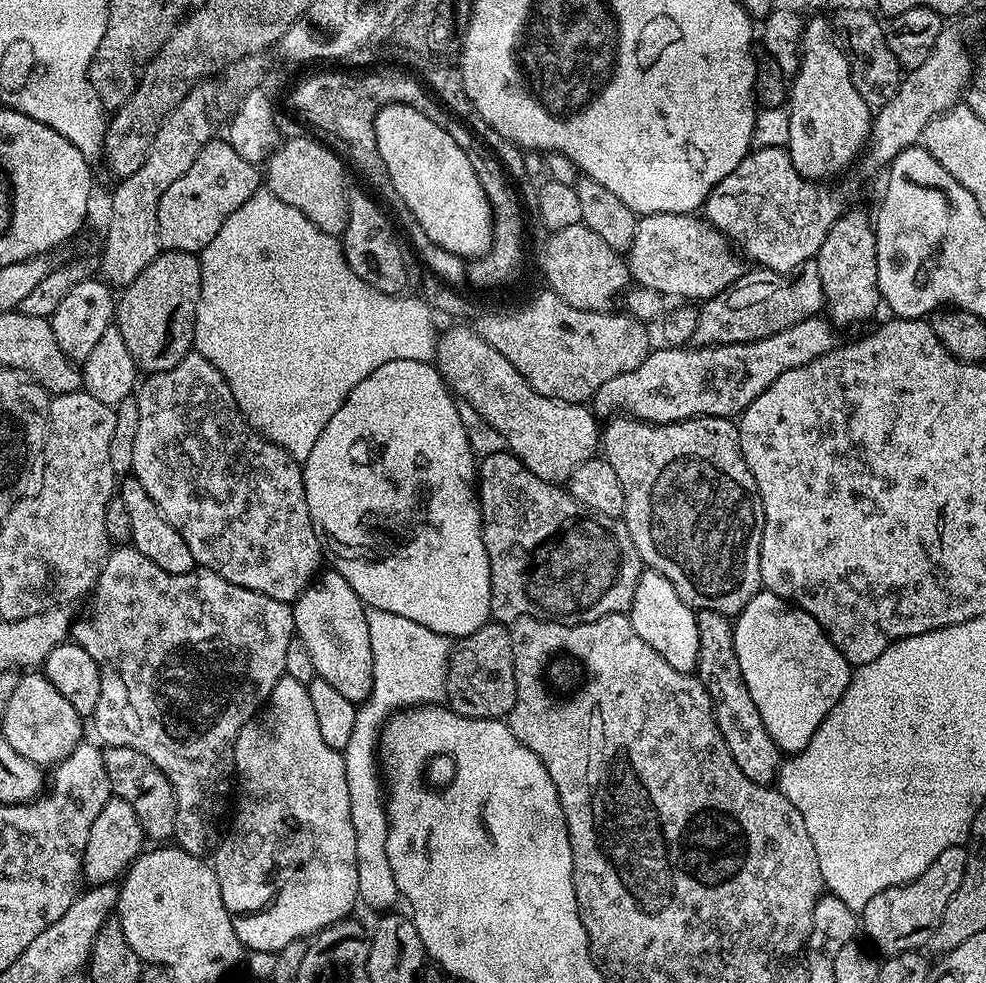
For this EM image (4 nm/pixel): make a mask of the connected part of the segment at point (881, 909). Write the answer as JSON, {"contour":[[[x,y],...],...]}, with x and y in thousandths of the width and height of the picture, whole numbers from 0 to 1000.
{"contour":[[[981,862],[955,865],[955,869],[951,869],[948,877],[931,893],[895,905],[895,909],[886,909],[874,929],[874,948],[884,955],[883,963],[889,969],[897,968],[898,974],[936,965],[944,957],[947,946],[951,946],[951,938],[955,938],[959,918],[963,918],[968,905],[976,901],[981,876]]]}

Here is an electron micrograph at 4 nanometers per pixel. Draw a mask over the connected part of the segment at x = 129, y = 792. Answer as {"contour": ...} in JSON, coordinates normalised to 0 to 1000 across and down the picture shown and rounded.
{"contour":[[[132,759],[106,760],[104,766],[115,811],[129,816],[136,823],[136,828],[140,828],[140,836],[151,856],[173,856],[178,849],[178,809],[168,787],[160,783],[160,779],[156,779],[156,775],[148,771],[148,767],[132,763]]]}

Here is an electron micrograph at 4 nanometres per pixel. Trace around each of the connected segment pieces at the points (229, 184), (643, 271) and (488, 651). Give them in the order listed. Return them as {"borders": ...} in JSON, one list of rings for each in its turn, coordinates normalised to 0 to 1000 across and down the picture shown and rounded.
{"borders":[[[[216,140],[197,161],[193,173],[176,185],[172,193],[164,197],[160,205],[160,242],[163,253],[171,256],[207,255],[217,238],[225,234],[225,226],[237,218],[259,195],[265,194],[266,175],[261,168],[254,166],[237,153],[237,149],[227,140]]],[[[693,216],[650,219],[645,225],[635,263],[638,282],[648,292],[663,295],[673,303],[691,301],[689,304],[694,307],[713,307],[727,301],[746,288],[757,276],[756,266],[744,255],[738,241],[717,224]]],[[[506,633],[491,635],[481,645],[468,647],[459,654],[452,686],[453,719],[477,730],[506,732],[514,729],[523,713],[521,657],[519,644]]]]}

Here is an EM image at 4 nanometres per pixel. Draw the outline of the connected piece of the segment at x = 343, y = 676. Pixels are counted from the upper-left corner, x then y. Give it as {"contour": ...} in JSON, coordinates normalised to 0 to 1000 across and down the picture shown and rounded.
{"contour":[[[329,580],[304,603],[295,615],[300,634],[299,646],[310,655],[317,670],[317,682],[324,691],[335,694],[350,710],[362,714],[372,712],[377,704],[377,666],[375,665],[375,637],[371,637],[371,615],[359,604],[359,596],[339,580]]]}

